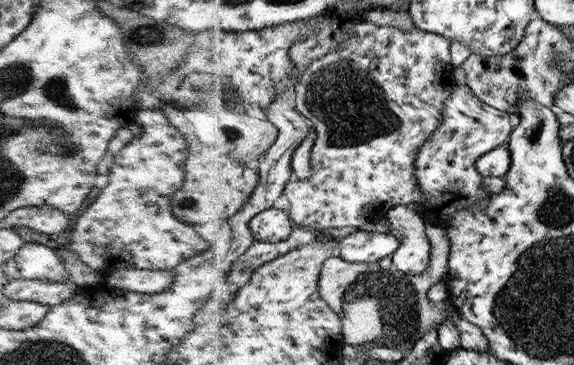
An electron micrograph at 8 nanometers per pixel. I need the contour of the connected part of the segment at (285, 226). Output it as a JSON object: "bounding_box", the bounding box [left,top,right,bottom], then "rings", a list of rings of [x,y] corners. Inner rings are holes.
{"bounding_box":[251,207,296,243],"rings":[[[274,207],[259,213],[251,221],[251,228],[258,241],[280,243],[291,237],[296,223],[288,209]]]}

